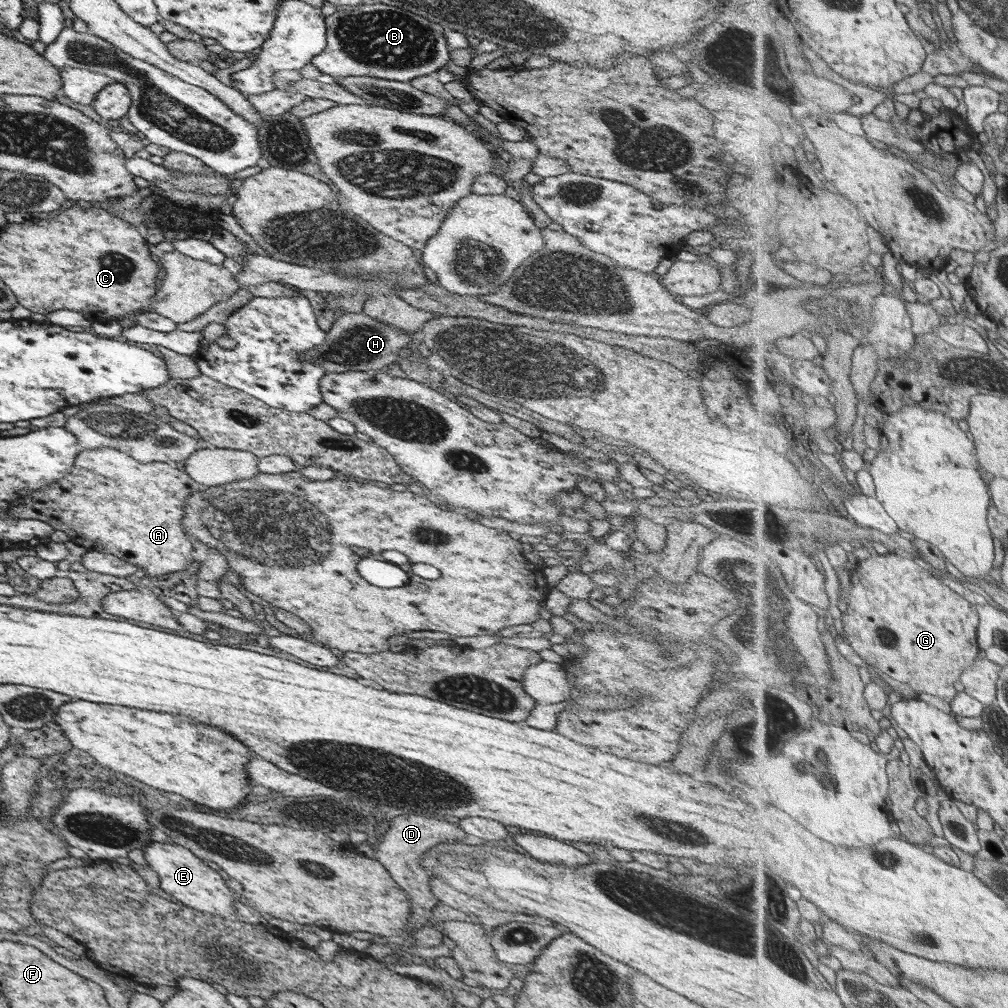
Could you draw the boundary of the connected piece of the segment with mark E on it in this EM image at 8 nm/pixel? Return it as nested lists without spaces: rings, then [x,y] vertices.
[[[151,841],[141,849],[146,865],[156,874],[159,888],[164,893],[199,912],[234,919],[232,904],[235,900],[231,895],[233,892],[215,870],[207,867],[203,860],[197,858],[188,848],[177,843]]]

